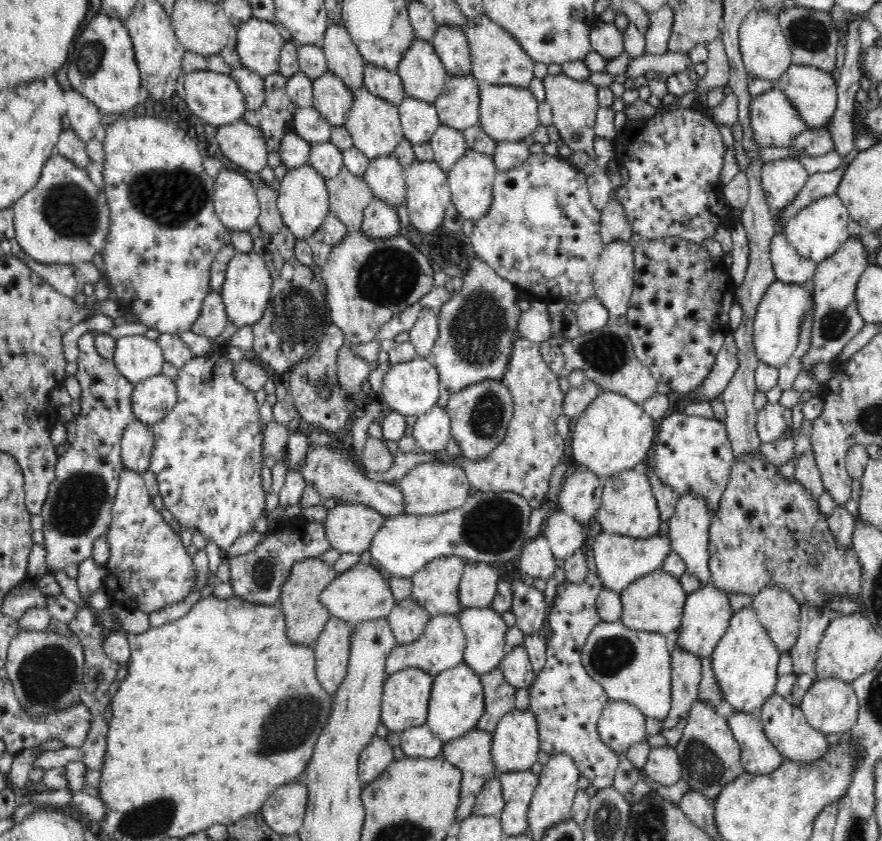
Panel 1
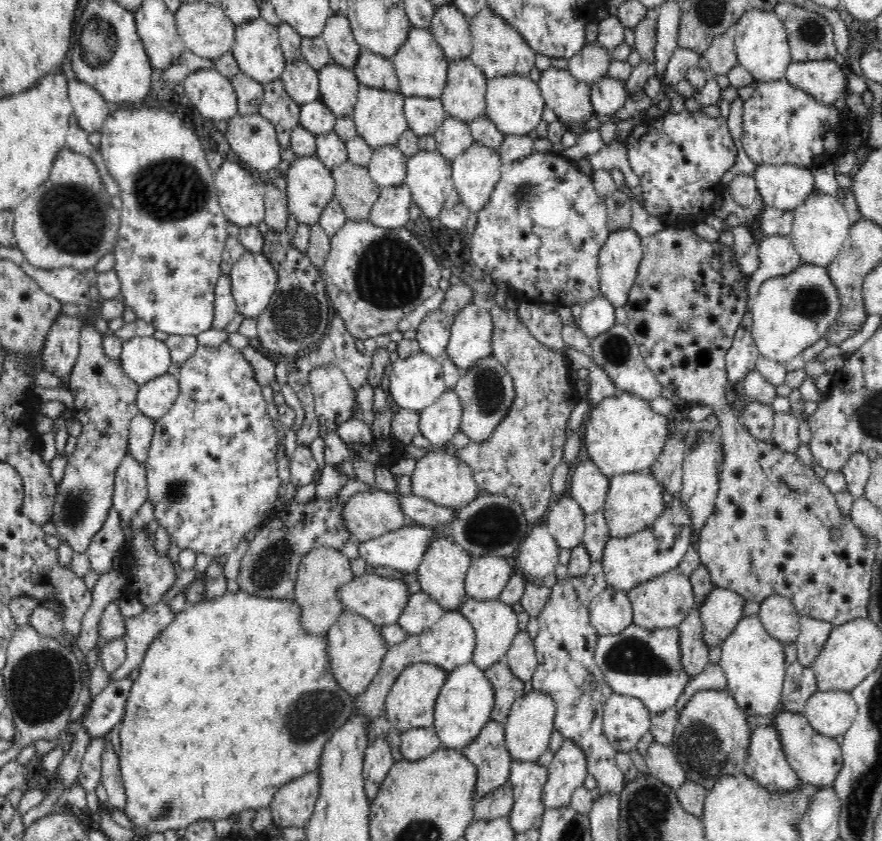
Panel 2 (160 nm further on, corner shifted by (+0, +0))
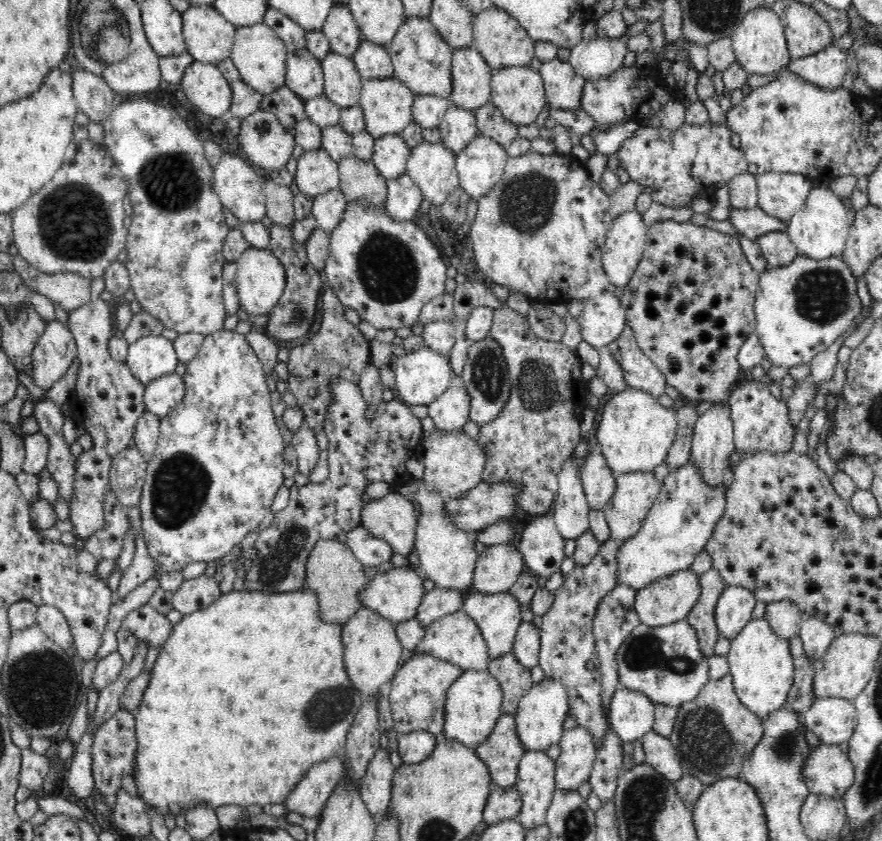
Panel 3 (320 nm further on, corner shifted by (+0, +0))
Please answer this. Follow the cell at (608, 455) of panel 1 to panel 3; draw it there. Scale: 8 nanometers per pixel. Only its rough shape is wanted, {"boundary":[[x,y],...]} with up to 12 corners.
{"boundary":[[628,387],[604,400],[596,440],[614,474],[650,472],[675,407]]}

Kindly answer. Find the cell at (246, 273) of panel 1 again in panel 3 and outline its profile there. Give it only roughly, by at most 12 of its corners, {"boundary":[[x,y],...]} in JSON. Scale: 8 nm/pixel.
{"boundary":[[246,249],[236,263],[239,306],[268,315],[286,286],[269,249]]}

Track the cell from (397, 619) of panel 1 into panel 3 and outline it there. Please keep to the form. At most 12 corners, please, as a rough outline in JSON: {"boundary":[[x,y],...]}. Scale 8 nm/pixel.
{"boundary":[[435,587],[420,600],[415,617],[427,627],[462,609],[465,595]]}

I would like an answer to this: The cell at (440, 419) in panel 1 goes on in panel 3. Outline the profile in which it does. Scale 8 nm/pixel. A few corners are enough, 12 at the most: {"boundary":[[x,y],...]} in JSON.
{"boundary":[[462,377],[427,407],[434,428],[463,429],[470,395]]}

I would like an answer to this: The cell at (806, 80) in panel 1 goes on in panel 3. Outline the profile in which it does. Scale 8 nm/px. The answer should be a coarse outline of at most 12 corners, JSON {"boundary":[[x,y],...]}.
{"boundary":[[836,40],[790,61],[788,72],[824,89],[842,87],[848,54]]}

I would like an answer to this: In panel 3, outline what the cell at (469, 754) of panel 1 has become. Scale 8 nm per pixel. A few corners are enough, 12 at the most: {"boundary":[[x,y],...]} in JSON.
{"boundary":[[500,715],[474,751],[492,783],[514,787],[525,753],[516,717]]}

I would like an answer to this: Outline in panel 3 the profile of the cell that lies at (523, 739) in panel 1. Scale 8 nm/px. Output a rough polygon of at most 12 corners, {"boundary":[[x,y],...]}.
{"boundary":[[544,677],[518,704],[525,751],[559,744],[568,715],[564,684]]}

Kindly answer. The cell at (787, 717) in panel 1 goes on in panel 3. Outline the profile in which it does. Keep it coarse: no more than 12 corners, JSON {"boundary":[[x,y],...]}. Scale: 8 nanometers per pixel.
{"boundary":[[821,744],[804,762],[809,793],[843,798],[854,765],[838,745]]}

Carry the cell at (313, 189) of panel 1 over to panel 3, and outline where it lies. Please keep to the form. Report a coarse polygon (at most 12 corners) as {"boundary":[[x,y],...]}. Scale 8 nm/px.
{"boundary":[[323,149],[303,151],[294,180],[311,198],[339,189],[339,163]]}

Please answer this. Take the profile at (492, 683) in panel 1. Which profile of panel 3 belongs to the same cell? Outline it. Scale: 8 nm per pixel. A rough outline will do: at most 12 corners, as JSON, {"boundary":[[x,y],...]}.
{"boundary":[[509,653],[487,670],[502,687],[502,712],[514,715],[532,688],[530,669]]}

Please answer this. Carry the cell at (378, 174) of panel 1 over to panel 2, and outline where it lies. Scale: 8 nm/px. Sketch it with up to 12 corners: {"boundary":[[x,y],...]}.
{"boundary":[[397,144],[378,147],[367,170],[378,187],[405,184],[407,159]]}

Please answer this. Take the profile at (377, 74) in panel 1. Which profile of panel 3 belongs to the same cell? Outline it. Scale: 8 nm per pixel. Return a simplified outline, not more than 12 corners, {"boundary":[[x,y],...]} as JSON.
{"boundary":[[361,40],[351,60],[363,81],[394,74],[387,48]]}

